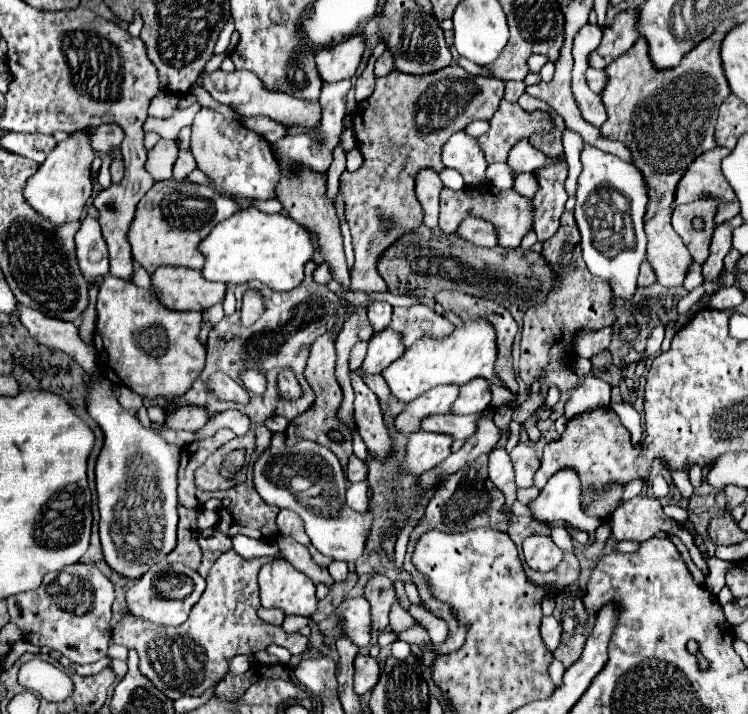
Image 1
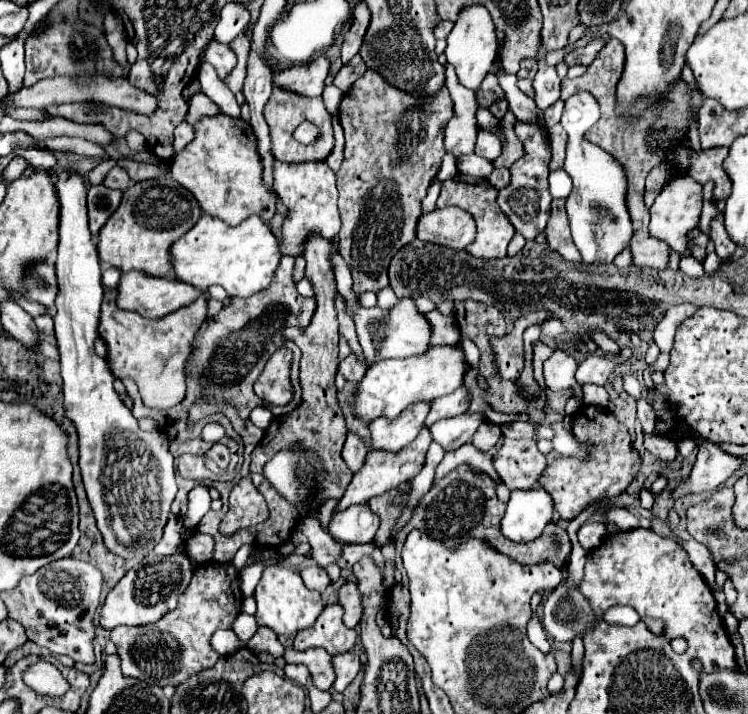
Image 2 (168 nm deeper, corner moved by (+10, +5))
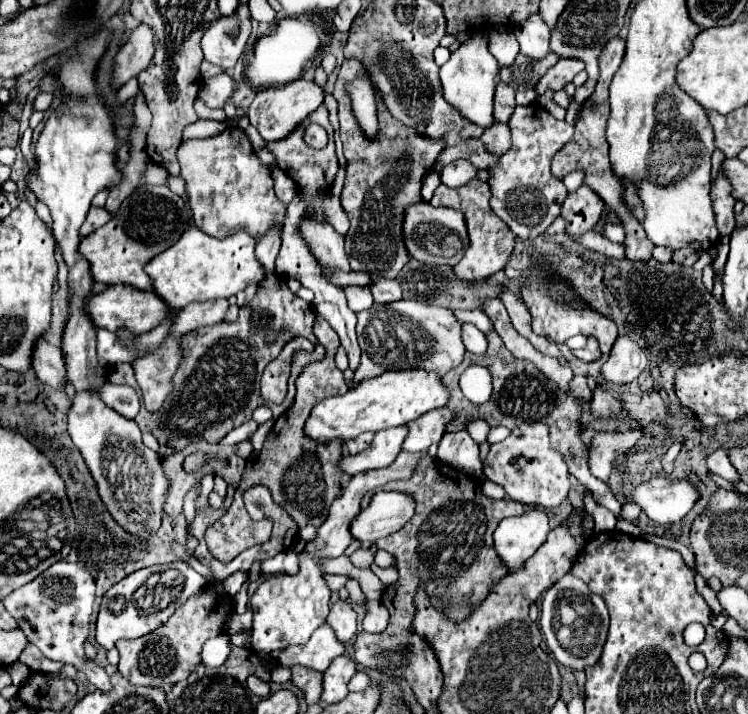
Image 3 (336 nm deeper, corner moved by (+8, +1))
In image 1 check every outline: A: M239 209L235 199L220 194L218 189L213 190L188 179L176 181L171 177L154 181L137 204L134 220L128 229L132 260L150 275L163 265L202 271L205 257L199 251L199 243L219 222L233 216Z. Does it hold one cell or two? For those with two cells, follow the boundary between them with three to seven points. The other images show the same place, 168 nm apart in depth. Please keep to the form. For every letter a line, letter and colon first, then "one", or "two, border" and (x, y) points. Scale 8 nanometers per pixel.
A: one

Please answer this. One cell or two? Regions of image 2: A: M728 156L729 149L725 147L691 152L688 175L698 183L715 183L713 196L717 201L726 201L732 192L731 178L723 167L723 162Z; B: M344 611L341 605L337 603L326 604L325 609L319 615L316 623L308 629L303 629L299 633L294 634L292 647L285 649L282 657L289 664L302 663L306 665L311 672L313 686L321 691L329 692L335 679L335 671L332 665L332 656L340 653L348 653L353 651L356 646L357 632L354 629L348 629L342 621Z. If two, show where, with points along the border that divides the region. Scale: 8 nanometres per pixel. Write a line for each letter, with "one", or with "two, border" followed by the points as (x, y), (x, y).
A: one
B: two, border (291, 647), (297, 650), (319, 647), (332, 655)

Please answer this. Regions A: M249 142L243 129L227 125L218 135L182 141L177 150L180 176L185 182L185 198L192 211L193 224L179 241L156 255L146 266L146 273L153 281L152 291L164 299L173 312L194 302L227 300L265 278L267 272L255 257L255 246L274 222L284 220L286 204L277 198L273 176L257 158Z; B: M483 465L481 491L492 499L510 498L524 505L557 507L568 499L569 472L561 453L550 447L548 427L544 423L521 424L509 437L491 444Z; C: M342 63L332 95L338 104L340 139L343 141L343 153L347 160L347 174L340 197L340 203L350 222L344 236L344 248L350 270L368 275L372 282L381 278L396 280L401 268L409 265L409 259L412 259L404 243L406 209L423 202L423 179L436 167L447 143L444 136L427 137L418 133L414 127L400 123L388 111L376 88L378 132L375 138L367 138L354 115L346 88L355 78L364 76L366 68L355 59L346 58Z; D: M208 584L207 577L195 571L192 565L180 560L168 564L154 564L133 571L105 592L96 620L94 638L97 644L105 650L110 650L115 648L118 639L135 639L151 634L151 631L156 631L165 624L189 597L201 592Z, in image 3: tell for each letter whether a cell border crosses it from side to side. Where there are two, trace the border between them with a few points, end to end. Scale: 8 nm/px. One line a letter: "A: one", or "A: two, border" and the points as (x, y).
A: two, border (193, 224), (216, 238), (224, 238), (236, 230), (242, 229), (246, 230), (257, 240)
B: two, border (483, 478), (486, 477), (496, 482), (508, 496)
C: one
D: one

